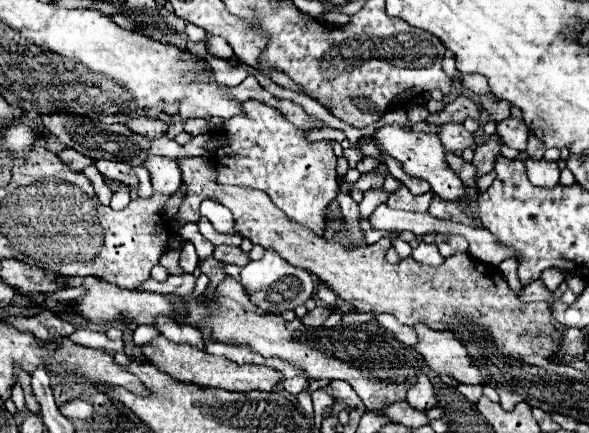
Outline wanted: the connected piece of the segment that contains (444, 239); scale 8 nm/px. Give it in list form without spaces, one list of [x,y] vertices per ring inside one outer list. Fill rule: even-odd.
[[[440,234],[438,240],[436,240],[436,246],[440,250],[440,254],[444,258],[448,256],[454,256],[458,252],[468,252],[468,244],[462,236],[450,236],[450,234]]]

